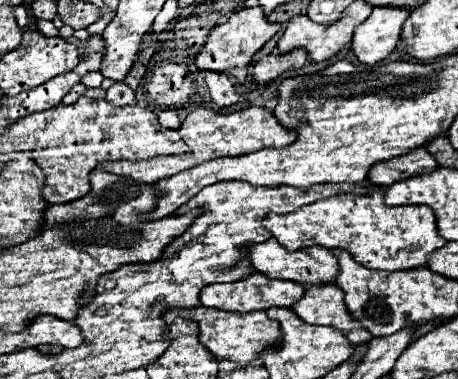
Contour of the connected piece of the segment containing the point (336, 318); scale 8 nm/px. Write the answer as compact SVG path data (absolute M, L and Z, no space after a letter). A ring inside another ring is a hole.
M334 283L310 285L302 299L292 305L292 311L310 325L330 325L340 331L362 329L344 307L344 293Z

